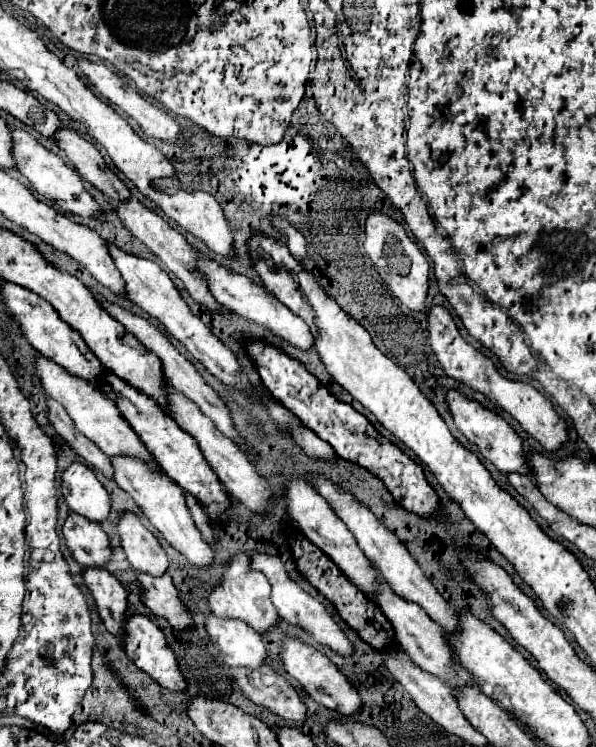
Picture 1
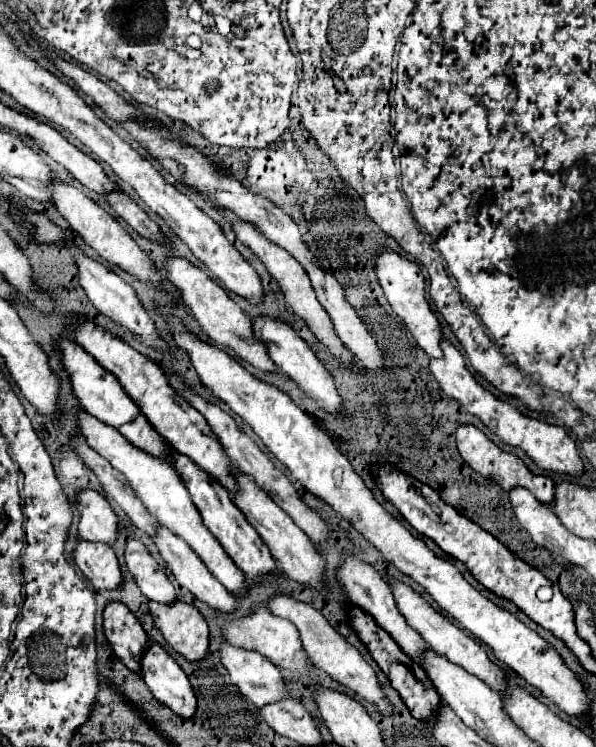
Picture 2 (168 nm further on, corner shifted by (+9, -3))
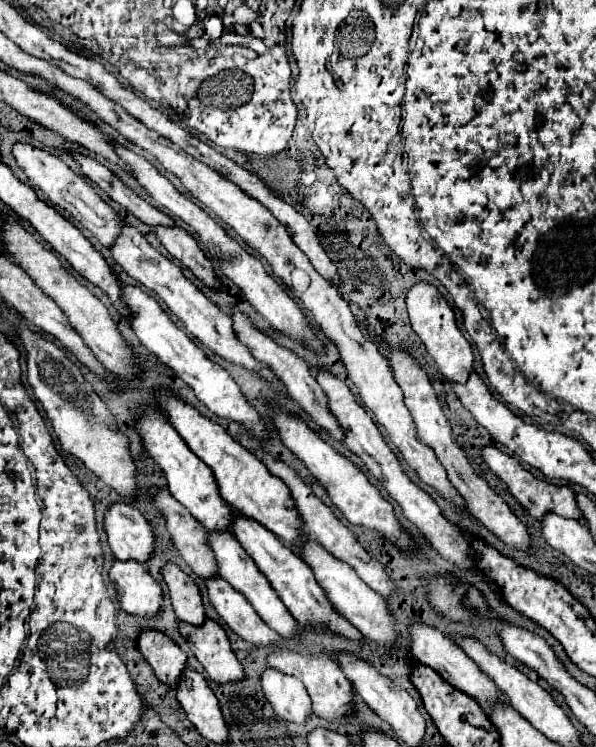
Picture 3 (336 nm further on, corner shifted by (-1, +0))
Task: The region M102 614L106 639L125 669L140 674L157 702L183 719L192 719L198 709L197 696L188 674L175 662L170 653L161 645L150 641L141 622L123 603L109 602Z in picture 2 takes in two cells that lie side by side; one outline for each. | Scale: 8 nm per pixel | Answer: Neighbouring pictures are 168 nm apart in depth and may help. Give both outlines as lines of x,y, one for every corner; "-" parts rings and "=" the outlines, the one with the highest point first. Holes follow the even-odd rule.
109,602
102,614
104,633
116,657
125,669
141,674
141,659
151,642
141,622
123,603
=
150,642
141,659
141,678
164,707
183,719
192,719
198,709
197,696
188,674
161,645

